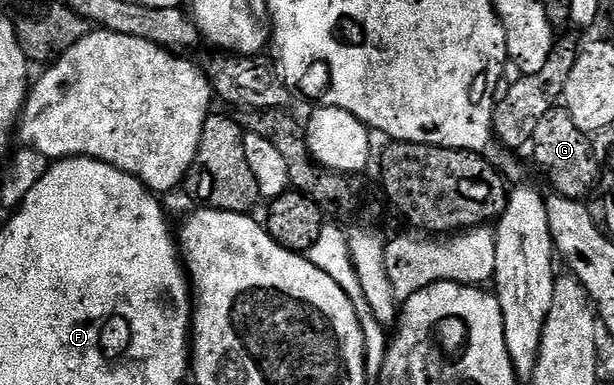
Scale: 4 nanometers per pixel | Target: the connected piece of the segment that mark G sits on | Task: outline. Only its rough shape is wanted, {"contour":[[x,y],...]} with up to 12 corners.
{"contour":[[554,107],[531,150],[556,196],[580,201],[598,184],[590,134]]}

